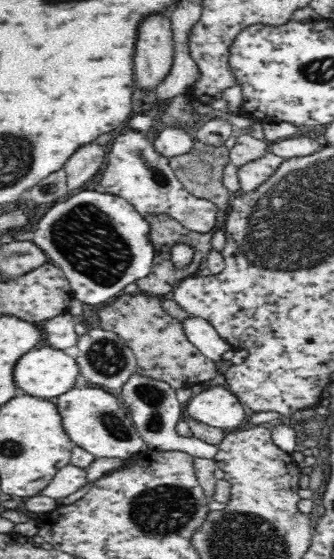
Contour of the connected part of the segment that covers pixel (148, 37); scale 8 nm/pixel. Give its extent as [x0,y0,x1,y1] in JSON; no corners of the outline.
[135,16,173,90]

